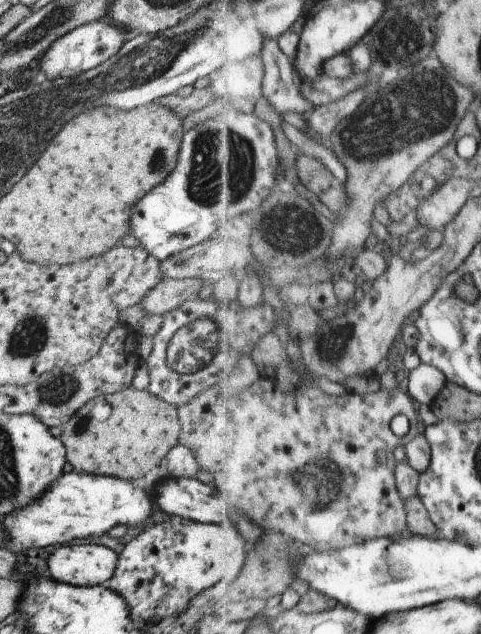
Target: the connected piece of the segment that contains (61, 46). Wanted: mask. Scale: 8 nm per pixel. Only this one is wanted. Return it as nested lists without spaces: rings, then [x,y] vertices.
[[[105,16],[99,21],[79,26],[62,38],[59,38],[43,56],[39,57],[40,69],[47,75],[47,80],[58,77],[73,79],[86,71],[103,65],[112,57],[115,58],[121,46],[124,46],[129,38],[131,36],[125,28],[113,25]]]

